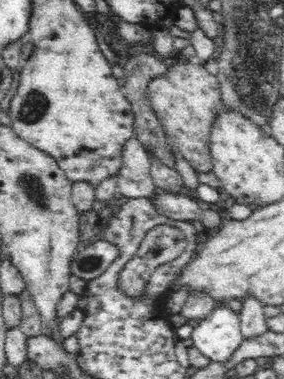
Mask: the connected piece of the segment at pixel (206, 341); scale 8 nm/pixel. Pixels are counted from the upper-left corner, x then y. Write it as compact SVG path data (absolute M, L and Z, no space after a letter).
M222 303L198 320L191 338L193 345L211 362L228 362L244 340L239 315Z

